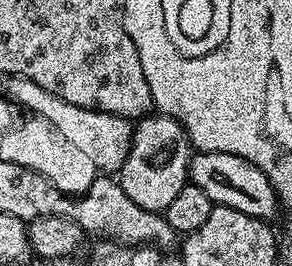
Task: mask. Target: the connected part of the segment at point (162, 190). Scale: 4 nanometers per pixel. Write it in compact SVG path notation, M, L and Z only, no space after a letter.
M150 112L134 124L129 154L119 174L123 191L139 207L164 214L189 181L190 156L189 136L184 127L166 113Z

